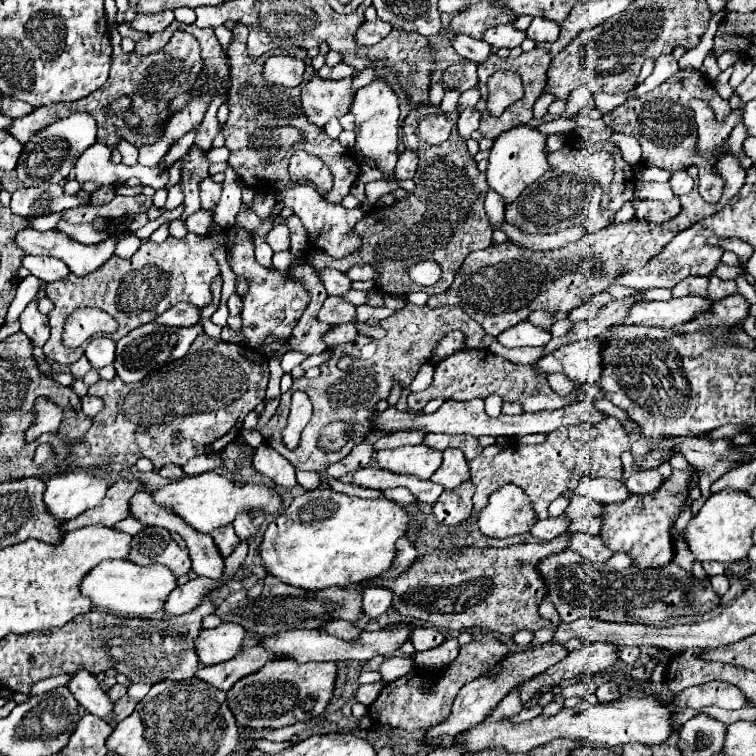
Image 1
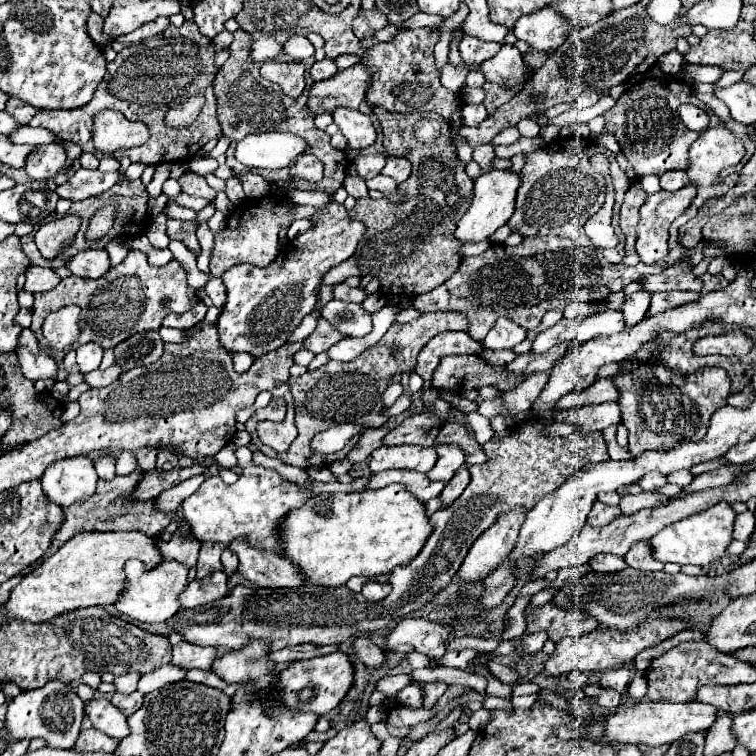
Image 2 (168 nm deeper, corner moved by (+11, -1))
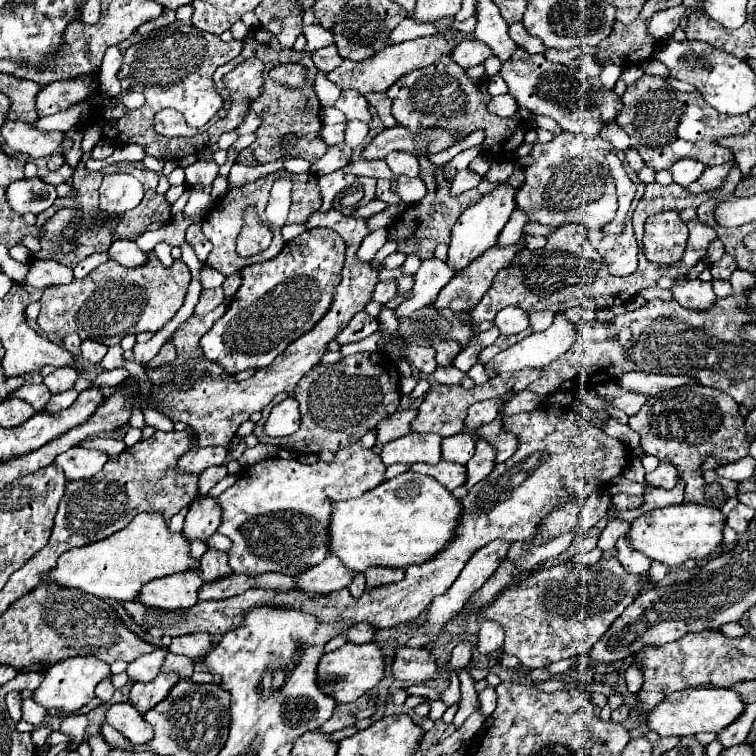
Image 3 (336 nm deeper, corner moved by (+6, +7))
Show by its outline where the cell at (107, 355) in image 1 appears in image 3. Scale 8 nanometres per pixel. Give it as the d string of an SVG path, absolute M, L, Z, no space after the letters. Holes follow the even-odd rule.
M82 341L82 357L90 363L100 363L102 357L106 355L106 345L98 343L98 341Z

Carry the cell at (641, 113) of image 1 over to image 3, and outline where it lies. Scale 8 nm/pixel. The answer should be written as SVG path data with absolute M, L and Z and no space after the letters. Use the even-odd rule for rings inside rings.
M644 75L636 79L632 85L626 87L620 101L622 101L622 111L618 113L616 123L628 133L632 147L642 155L644 163L652 167L654 171L670 169L670 165L686 158L706 163L706 165L730 163L730 149L720 147L718 141L722 137L730 137L730 133L744 135L752 129L752 121L748 119L748 115L726 115L726 113L718 113L714 107L704 107L702 111L700 93L682 93L670 87L664 77L656 77L656 75Z

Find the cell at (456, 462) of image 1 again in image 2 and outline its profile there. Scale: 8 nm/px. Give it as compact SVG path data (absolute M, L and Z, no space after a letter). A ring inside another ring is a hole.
M437 445L435 449L439 459L427 475L431 481L447 483L457 473L457 469L465 463L465 451L459 445Z

